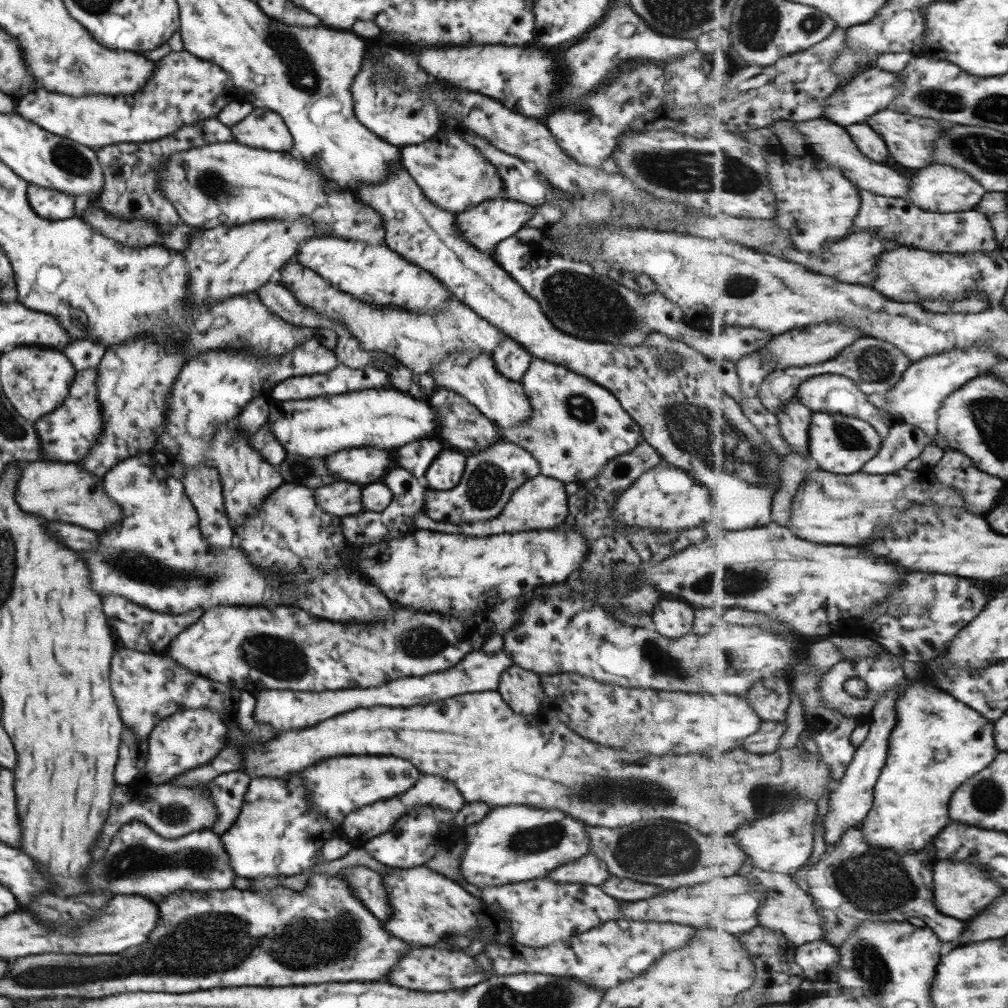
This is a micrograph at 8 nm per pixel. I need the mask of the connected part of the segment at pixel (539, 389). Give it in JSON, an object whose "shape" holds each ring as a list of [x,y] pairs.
{"shape":[[[533,358],[529,362],[529,367],[523,373],[520,380],[525,396],[527,396],[529,404],[532,408],[530,418],[526,422],[521,422],[512,428],[502,430],[502,439],[512,442],[513,444],[519,445],[522,449],[525,449],[531,456],[537,460],[540,474],[546,477],[551,477],[561,481],[562,483],[574,482],[581,484],[588,481],[590,478],[597,476],[600,473],[603,465],[606,465],[611,459],[616,456],[627,454],[632,448],[641,441],[640,427],[638,424],[621,408],[620,402],[611,394],[606,388],[599,386],[597,383],[590,381],[587,377],[573,373],[571,370],[566,370],[563,366],[553,365],[552,363],[540,360],[539,358]]]}

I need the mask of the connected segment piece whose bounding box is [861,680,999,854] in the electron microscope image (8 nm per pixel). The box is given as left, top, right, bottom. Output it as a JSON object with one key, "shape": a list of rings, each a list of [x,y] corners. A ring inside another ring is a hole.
{"shape":[[[924,680],[910,681],[910,684],[902,690],[902,695],[897,701],[897,724],[891,733],[888,759],[886,765],[883,768],[881,776],[878,778],[877,784],[875,784],[875,790],[873,790],[873,808],[869,811],[867,818],[862,822],[862,830],[864,831],[864,837],[869,840],[869,844],[872,846],[880,846],[881,848],[893,848],[897,850],[899,854],[917,854],[921,848],[925,848],[929,844],[929,840],[933,840],[947,824],[951,824],[951,818],[949,818],[949,802],[951,802],[951,796],[953,792],[967,780],[971,780],[975,774],[980,774],[981,771],[988,769],[988,766],[996,759],[995,756],[999,754],[997,750],[997,744],[995,744],[995,722],[989,721],[979,714],[977,710],[973,710],[972,707],[967,706],[960,699],[955,698],[952,694],[947,693],[943,689],[933,688],[924,683]]]}

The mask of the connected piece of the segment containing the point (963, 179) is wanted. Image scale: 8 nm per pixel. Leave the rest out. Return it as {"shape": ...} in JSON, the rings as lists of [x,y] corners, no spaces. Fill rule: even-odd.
{"shape":[[[929,166],[929,168],[919,170],[919,174],[913,176],[913,192],[909,192],[905,197],[923,210],[949,213],[970,211],[977,208],[987,193],[988,191],[977,180],[973,180],[963,170],[957,170],[953,166]]]}

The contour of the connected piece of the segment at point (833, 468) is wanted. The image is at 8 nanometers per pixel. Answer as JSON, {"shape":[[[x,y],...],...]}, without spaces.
{"shape":[[[815,412],[812,417],[809,455],[821,469],[835,474],[860,473],[863,466],[880,452],[883,437],[872,423],[843,413]]]}

